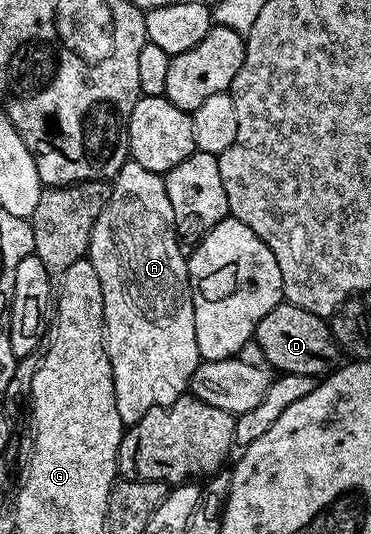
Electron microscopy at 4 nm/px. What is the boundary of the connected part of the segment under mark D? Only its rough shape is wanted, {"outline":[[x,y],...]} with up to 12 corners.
{"outline":[[286,301],[253,338],[267,366],[323,377],[341,359],[330,322]]}

